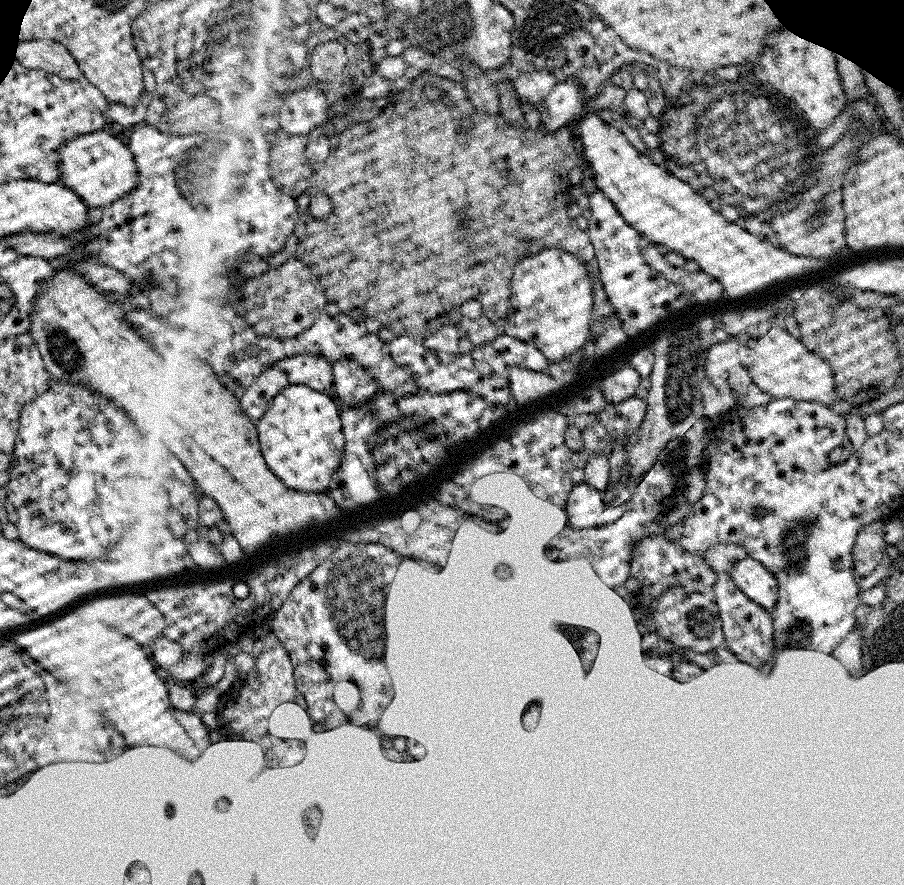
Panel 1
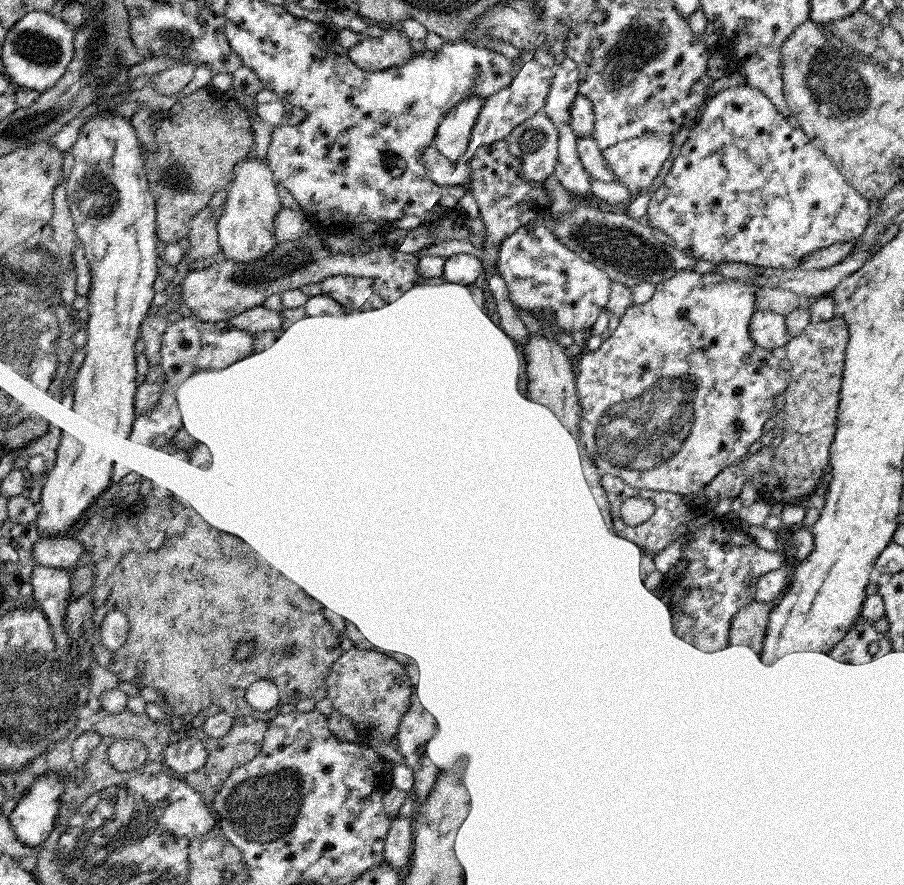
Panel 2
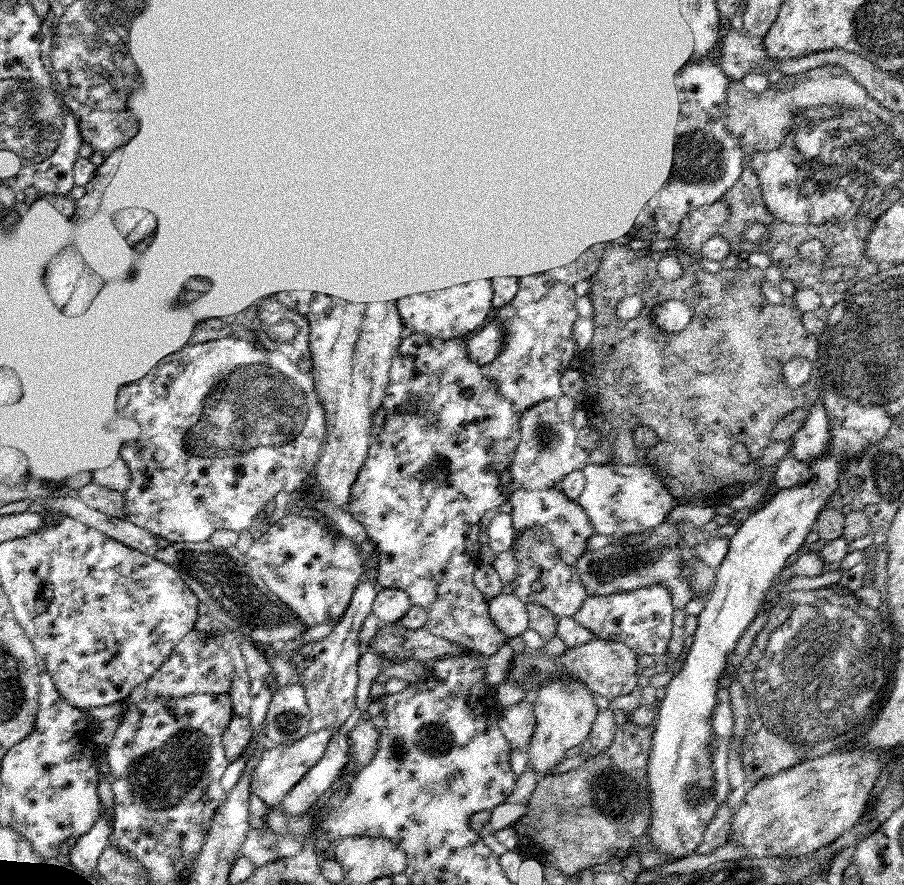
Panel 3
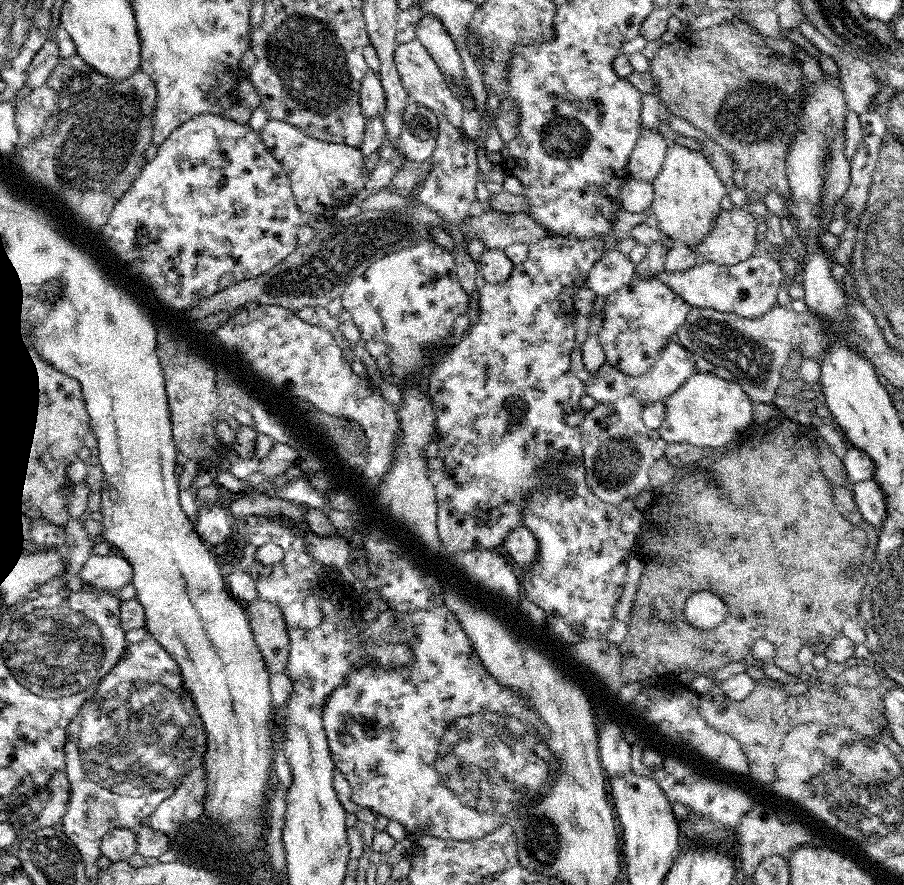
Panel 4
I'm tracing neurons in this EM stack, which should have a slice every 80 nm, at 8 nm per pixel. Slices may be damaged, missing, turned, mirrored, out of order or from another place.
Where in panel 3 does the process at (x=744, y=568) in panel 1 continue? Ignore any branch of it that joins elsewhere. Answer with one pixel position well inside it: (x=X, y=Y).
(x=306, y=791)

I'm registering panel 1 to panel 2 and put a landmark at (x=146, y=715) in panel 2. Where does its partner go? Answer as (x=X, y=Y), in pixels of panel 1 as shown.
(x=353, y=96)

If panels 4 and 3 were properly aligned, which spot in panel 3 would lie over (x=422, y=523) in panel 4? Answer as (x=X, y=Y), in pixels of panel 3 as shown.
(x=376, y=359)

